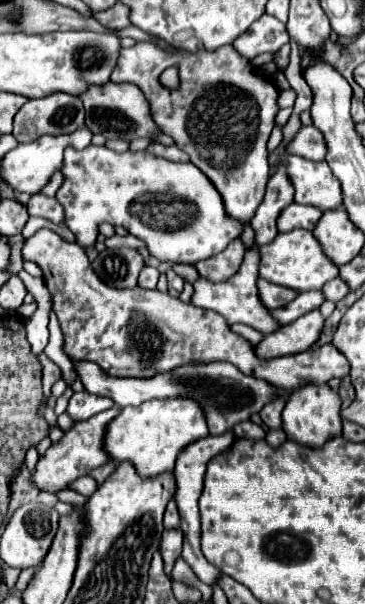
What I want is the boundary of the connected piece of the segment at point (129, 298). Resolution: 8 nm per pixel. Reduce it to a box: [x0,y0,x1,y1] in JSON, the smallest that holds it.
[23,229,349,389]

